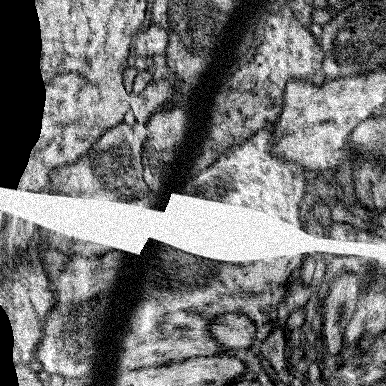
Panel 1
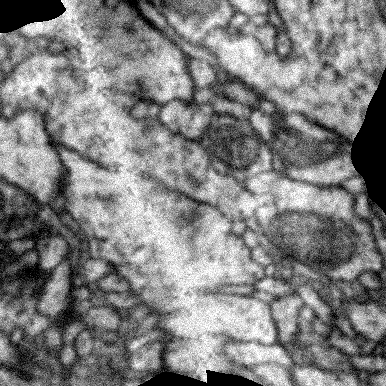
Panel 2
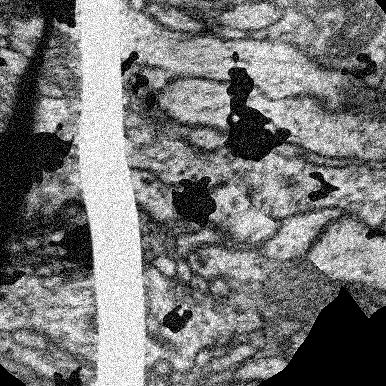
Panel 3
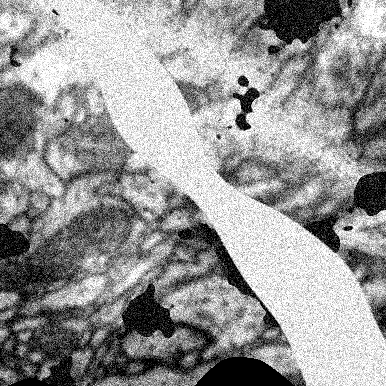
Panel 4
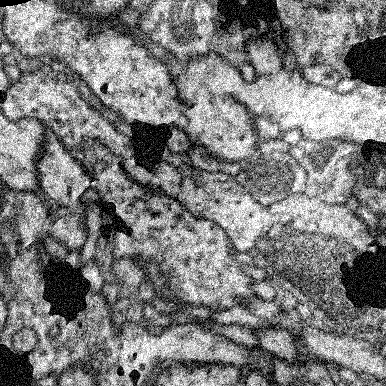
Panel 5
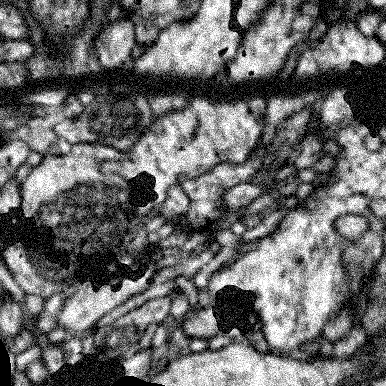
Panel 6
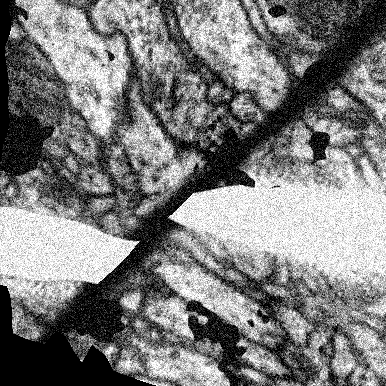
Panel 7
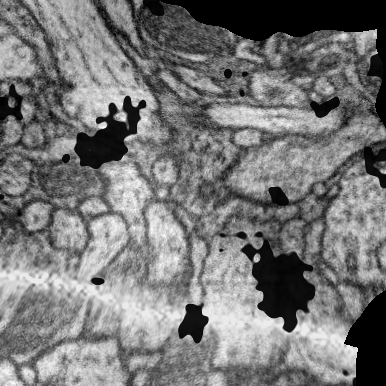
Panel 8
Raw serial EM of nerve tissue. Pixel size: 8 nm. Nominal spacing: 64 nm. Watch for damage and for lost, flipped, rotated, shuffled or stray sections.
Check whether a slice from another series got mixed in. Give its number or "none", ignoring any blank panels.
8

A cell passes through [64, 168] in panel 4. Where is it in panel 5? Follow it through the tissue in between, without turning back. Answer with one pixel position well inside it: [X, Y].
[272, 177]

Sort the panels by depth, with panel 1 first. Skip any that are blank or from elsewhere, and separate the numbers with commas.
1, 2, 7, 5, 3, 6, 4

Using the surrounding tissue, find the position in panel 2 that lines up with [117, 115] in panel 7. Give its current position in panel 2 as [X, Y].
[37, 163]

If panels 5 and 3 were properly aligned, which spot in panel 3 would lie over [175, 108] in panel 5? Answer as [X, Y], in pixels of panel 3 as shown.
[275, 99]

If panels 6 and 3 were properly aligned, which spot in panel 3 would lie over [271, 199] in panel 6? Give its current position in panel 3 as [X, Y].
[146, 236]

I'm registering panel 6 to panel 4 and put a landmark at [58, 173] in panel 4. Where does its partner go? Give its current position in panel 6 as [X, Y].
[66, 137]

